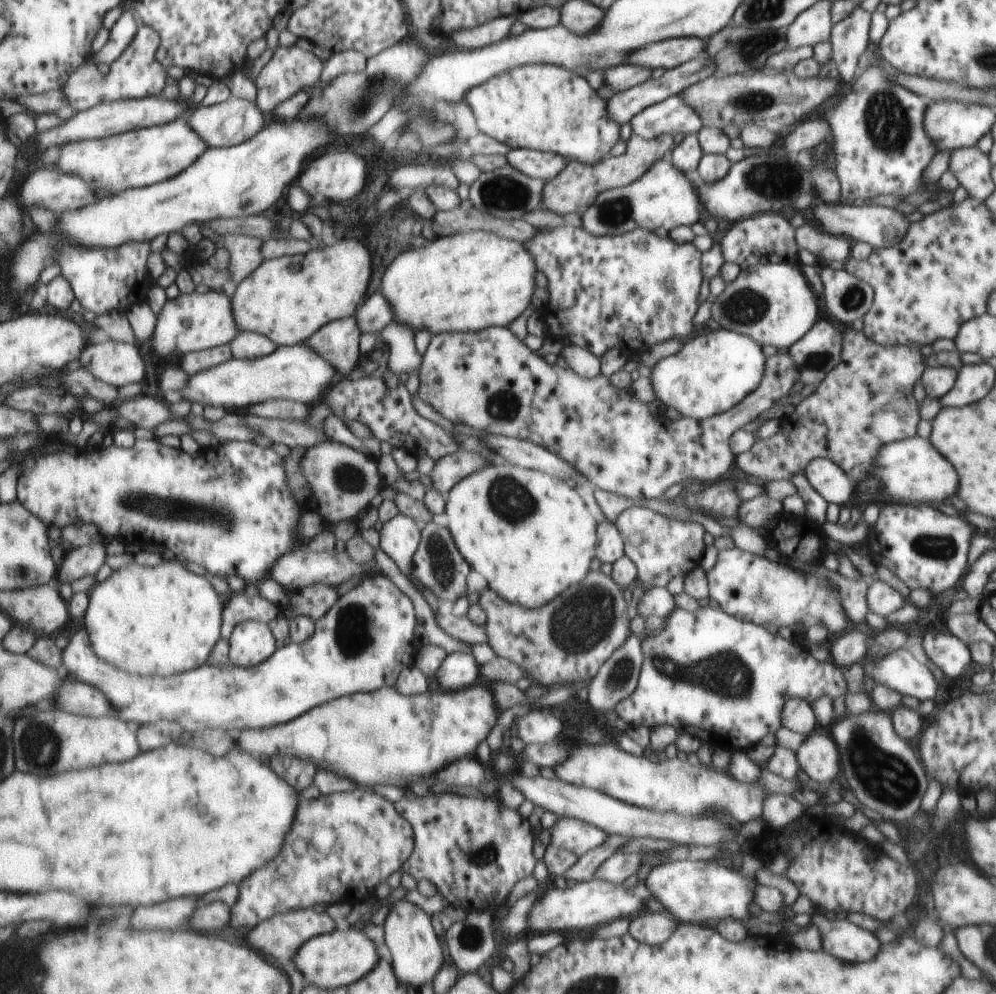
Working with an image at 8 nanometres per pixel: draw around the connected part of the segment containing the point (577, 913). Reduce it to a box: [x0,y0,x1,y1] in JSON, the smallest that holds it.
[526,860,652,932]

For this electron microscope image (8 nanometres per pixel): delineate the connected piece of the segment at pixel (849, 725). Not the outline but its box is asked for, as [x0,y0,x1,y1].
[830,710,927,821]

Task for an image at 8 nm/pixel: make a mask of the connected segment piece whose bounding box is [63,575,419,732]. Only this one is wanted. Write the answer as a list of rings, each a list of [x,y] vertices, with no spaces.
[[[374,575],[341,595],[328,614],[317,620],[316,631],[307,642],[291,642],[256,667],[205,663],[175,676],[145,678],[101,660],[93,650],[89,632],[82,629],[63,648],[63,669],[71,678],[103,692],[117,710],[115,717],[131,726],[157,723],[159,718],[179,718],[185,730],[219,726],[235,732],[287,724],[341,696],[393,687],[401,670],[411,666],[413,652],[418,648],[411,601],[383,575]]]

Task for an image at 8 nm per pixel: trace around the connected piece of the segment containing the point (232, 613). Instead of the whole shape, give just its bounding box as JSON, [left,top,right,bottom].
[221,592,283,640]

